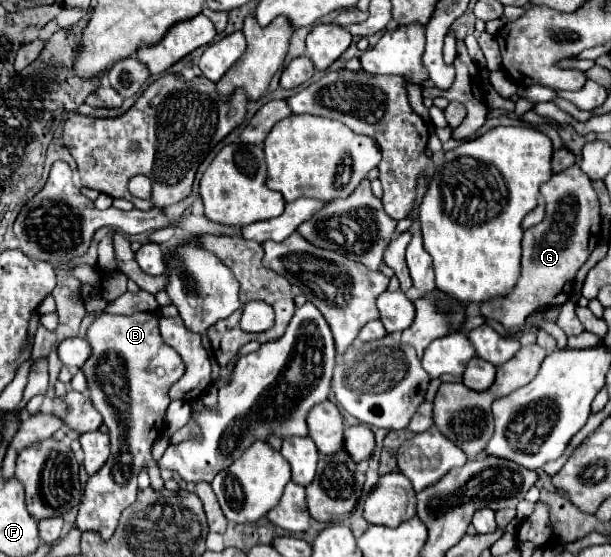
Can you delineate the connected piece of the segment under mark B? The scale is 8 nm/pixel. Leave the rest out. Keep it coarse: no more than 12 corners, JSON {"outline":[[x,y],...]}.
{"outline":[[102,313],[82,371],[108,425],[106,465],[76,527],[110,539],[158,471],[168,389],[182,377],[158,317]]}

